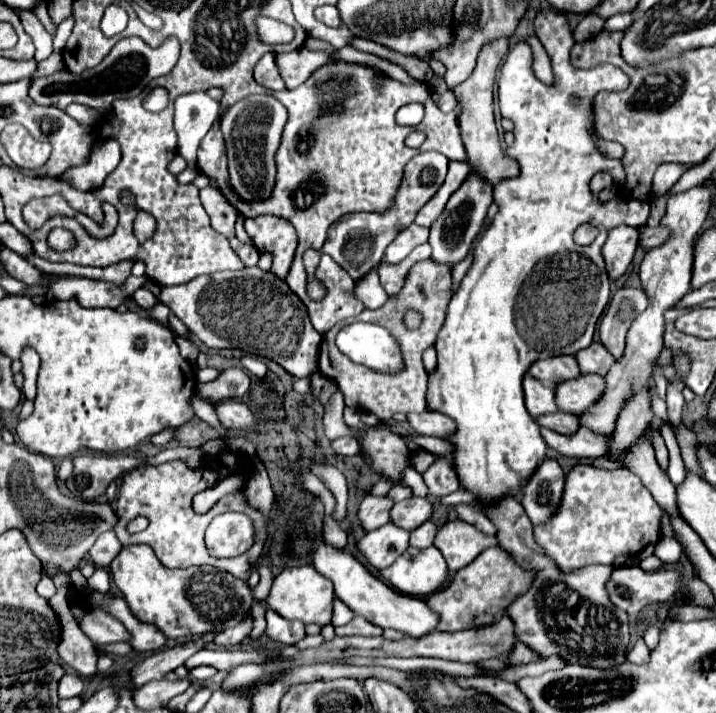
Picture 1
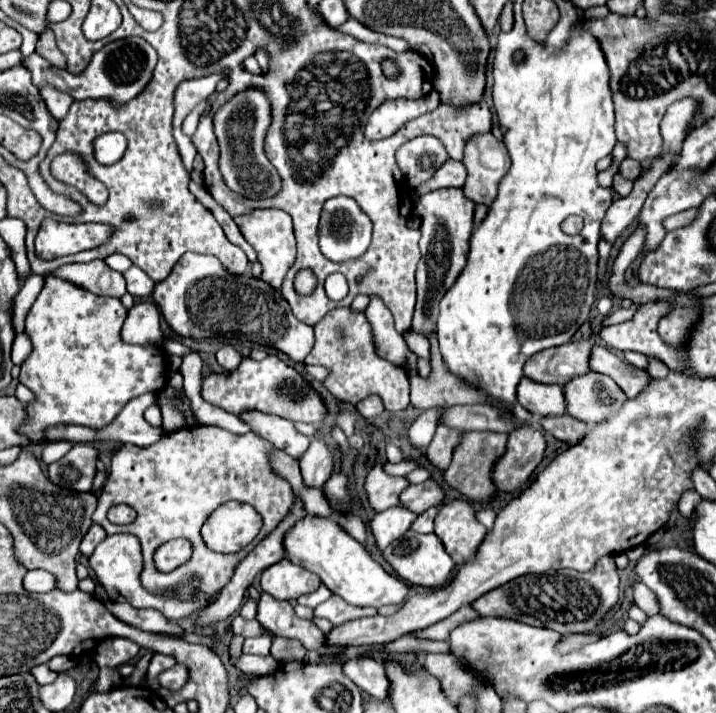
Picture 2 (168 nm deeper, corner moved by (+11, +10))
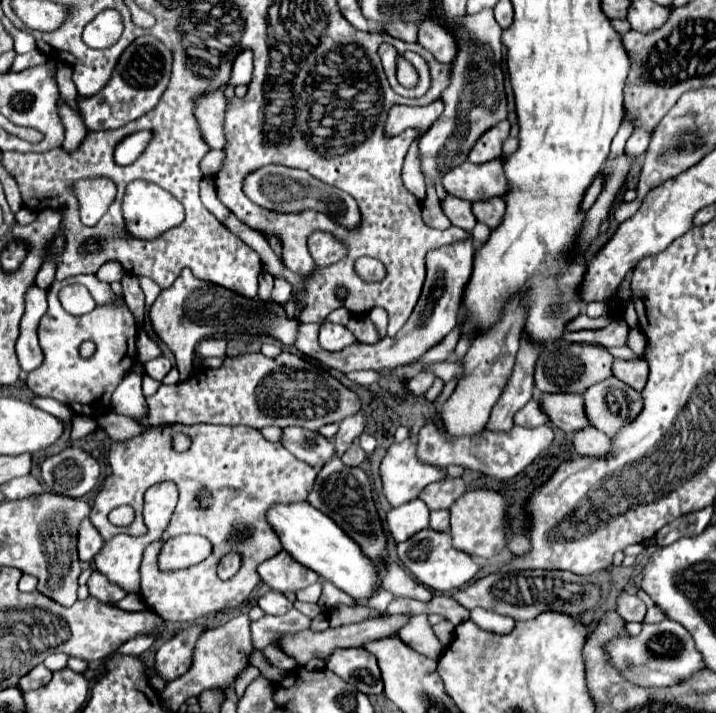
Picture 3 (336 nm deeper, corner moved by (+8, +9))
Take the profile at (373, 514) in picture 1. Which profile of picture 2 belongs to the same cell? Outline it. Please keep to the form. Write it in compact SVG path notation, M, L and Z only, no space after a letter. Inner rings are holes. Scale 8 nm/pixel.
M376 465L368 473L364 489L366 489L370 507L376 513L380 513L380 511L386 511L386 509L398 505L398 495L406 485L410 485L410 483L404 477L390 477L382 471L382 465Z

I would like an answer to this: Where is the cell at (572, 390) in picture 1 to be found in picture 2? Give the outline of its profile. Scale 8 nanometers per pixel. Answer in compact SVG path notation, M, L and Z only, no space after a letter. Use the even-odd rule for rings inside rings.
M594 371L568 381L564 385L564 397L566 413L588 425L602 423L604 419L616 415L628 399L608 375Z

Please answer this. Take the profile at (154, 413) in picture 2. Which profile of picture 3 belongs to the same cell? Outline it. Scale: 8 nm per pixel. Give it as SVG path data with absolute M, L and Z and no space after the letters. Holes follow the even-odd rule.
M135 366L135 370L123 378L123 382L117 386L113 400L111 400L111 408L117 414L125 414L129 418L139 418L147 412L147 404L142 393L142 375L143 366Z

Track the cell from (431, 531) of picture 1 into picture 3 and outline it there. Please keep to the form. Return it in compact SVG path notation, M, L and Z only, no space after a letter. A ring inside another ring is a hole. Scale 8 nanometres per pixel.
M435 510L435 512L431 512L431 528L435 528L435 530L449 530L449 510Z

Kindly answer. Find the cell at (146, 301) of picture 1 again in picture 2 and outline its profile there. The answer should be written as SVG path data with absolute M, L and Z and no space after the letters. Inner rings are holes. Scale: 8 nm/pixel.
M142 301L128 310L122 325L122 341L146 345L148 341L156 341L162 347L162 329L160 328L160 312L154 303Z

